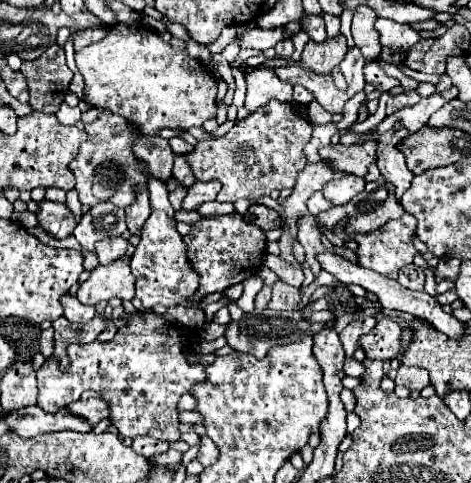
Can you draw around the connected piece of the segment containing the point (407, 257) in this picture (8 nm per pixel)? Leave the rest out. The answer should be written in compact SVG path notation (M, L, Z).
M405 213L401 219L385 223L379 231L353 237L359 243L359 263L387 277L397 277L399 269L409 265L417 255L411 235L415 235L415 217Z

